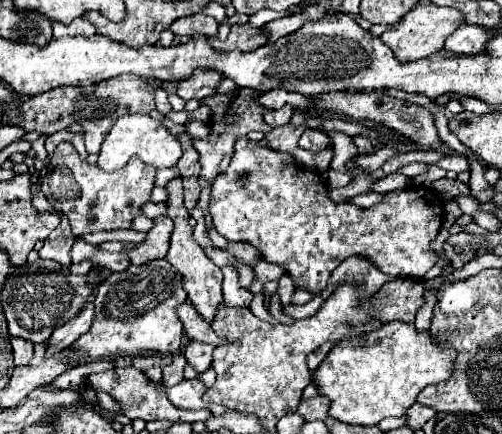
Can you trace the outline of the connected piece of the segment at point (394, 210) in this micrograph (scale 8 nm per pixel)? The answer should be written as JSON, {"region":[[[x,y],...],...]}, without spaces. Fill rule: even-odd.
{"region":[[[239,137],[231,155],[231,165],[225,175],[219,175],[213,181],[209,211],[213,217],[213,225],[219,235],[227,241],[243,241],[253,245],[261,259],[267,263],[275,263],[285,269],[285,273],[293,279],[295,287],[307,289],[317,295],[325,289],[331,271],[345,261],[347,257],[363,257],[373,263],[381,273],[391,277],[413,277],[423,279],[425,273],[437,263],[437,255],[431,249],[431,243],[437,239],[441,231],[441,213],[443,201],[439,209],[439,197],[429,187],[395,190],[385,199],[369,209],[355,207],[351,203],[335,203],[329,199],[329,187],[325,181],[307,169],[301,169],[293,163],[293,157],[287,153],[277,153],[269,147],[261,147],[251,143],[247,137]],[[241,173],[247,173],[247,181],[241,181]]]}

